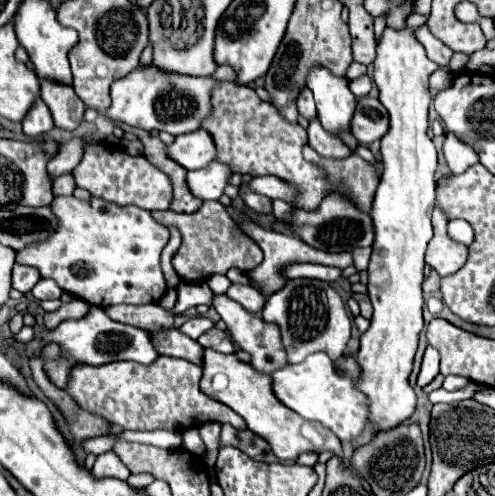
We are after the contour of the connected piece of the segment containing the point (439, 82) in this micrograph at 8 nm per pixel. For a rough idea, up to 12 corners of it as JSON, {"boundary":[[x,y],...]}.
{"boundary":[[436,70],[429,77],[430,88],[438,91],[451,85],[452,75]]}

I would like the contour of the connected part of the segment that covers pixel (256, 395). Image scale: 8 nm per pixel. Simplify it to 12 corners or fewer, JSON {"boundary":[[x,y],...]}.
{"boundary":[[204,349],[200,389],[282,461],[332,451],[330,429],[284,409],[272,377]]}

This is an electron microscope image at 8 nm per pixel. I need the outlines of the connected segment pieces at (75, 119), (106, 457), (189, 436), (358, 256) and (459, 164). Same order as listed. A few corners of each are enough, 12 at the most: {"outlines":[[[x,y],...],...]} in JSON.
{"outlines":[[[42,81],[42,101],[58,129],[74,131],[86,105],[74,89]],[[114,451],[98,455],[92,467],[96,477],[128,479],[128,467]],[[196,427],[184,431],[184,447],[194,455],[204,451]],[[372,247],[352,251],[359,272],[367,270]],[[450,131],[444,157],[452,175],[478,163],[474,149]]]}

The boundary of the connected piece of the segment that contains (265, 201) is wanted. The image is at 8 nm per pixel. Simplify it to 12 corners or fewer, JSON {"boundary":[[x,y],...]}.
{"boundary":[[248,183],[240,185],[240,197],[256,213],[270,213],[272,201],[254,193]]}

